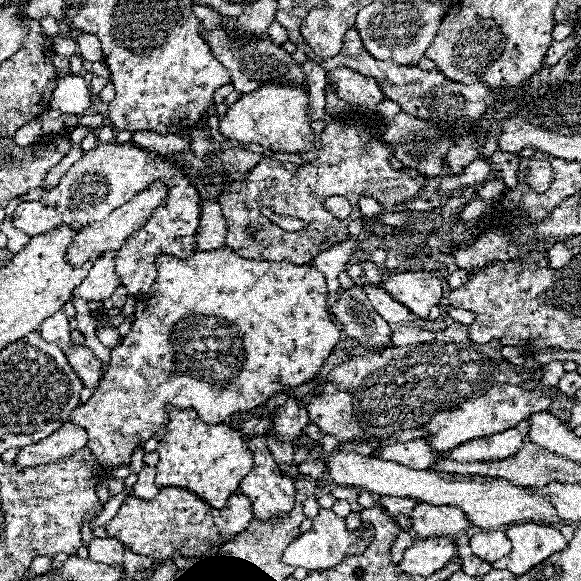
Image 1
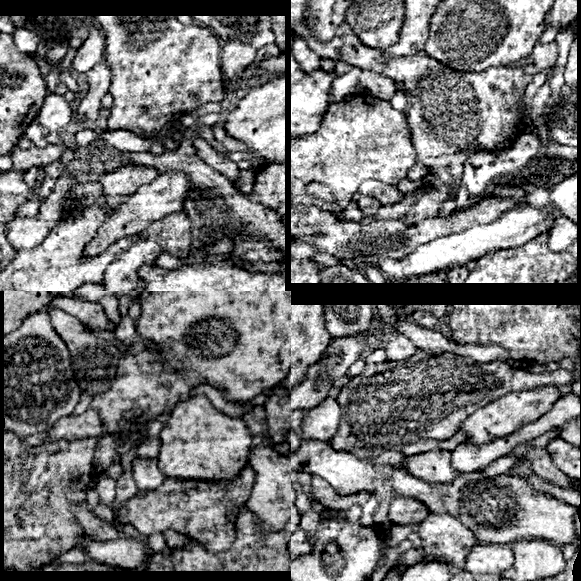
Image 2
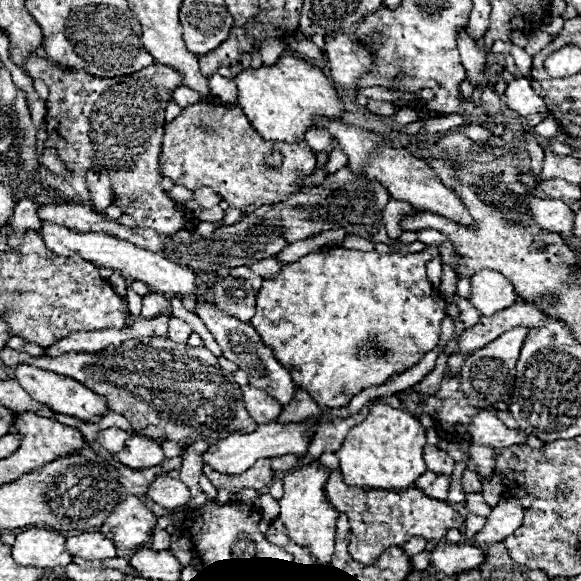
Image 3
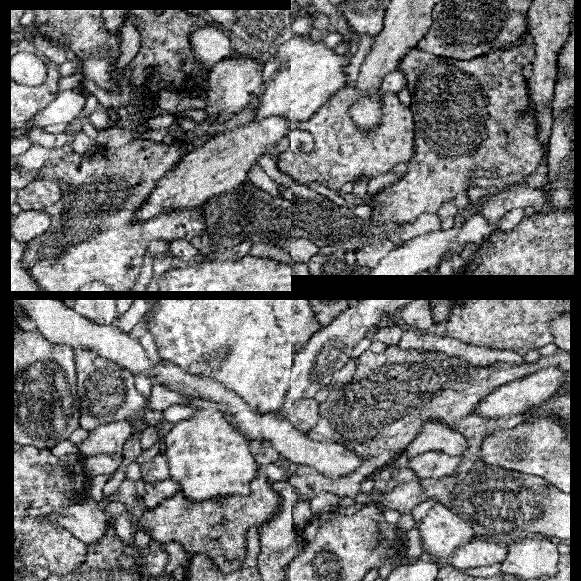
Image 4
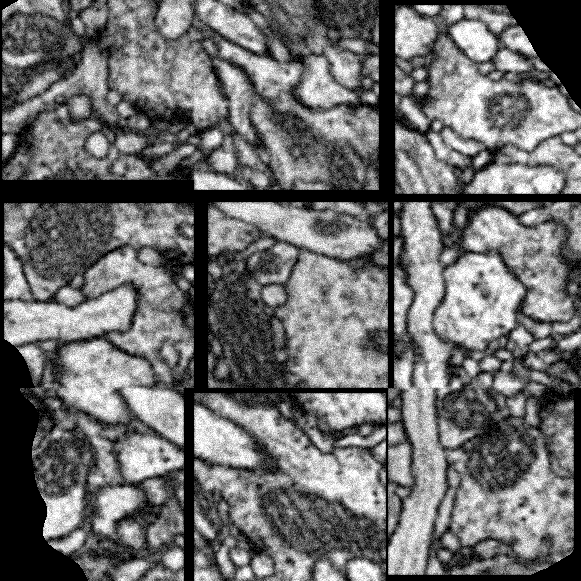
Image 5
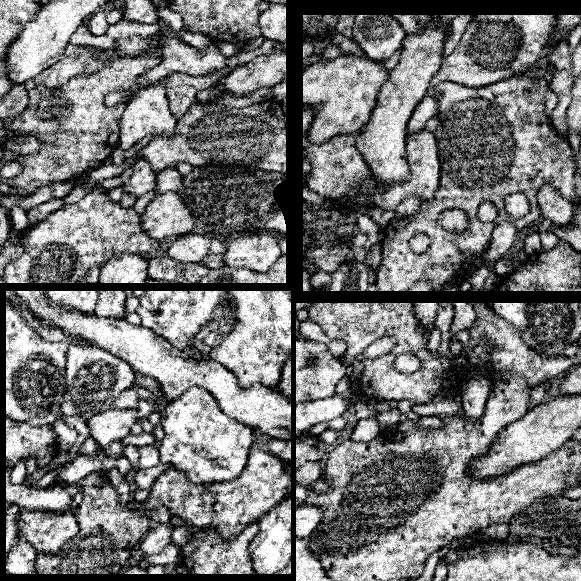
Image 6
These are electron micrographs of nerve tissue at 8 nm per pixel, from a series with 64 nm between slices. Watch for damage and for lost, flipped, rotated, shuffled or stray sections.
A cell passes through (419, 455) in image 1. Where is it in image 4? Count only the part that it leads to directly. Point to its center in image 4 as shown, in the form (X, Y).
(431, 465)

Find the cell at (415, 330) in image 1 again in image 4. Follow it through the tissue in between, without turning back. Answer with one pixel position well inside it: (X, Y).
(391, 337)

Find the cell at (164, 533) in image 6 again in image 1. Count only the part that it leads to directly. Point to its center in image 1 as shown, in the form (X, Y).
(84, 572)

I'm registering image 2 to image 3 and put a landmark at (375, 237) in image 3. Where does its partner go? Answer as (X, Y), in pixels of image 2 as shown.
(199, 252)

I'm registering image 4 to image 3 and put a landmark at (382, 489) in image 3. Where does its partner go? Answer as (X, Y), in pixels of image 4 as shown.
(211, 498)

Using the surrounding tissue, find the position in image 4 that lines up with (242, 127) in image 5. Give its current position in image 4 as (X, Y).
(437, 346)

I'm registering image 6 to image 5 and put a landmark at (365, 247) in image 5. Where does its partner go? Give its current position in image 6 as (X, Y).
(8, 70)

